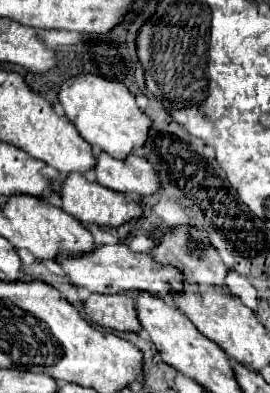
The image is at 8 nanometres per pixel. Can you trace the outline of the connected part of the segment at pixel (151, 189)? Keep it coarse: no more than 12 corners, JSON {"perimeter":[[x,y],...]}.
{"perimeter":[[100,152],[90,172],[118,192],[150,196],[158,174],[144,157]]}

